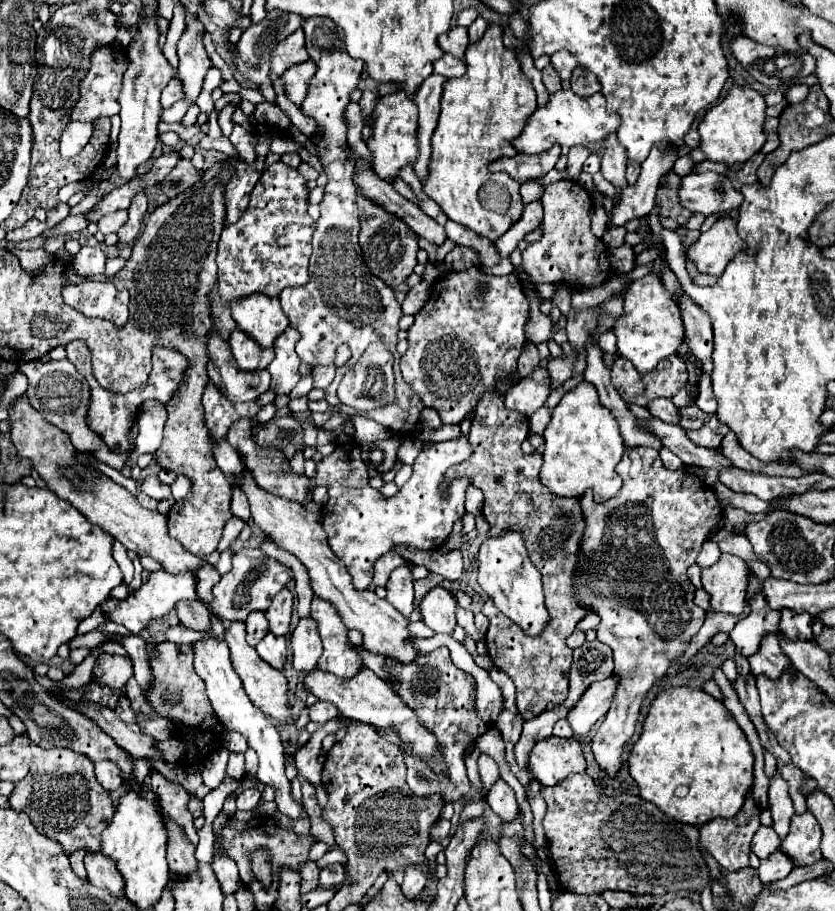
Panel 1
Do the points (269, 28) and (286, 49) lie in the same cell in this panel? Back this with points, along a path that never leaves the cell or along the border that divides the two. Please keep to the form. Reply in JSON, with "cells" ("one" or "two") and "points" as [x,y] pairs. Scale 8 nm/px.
{"cells":"two","points":[[272,81],[269,78],[271,54],[273,53],[275,46],[279,44],[281,40],[284,40],[285,38],[287,38],[287,36],[289,36]]}

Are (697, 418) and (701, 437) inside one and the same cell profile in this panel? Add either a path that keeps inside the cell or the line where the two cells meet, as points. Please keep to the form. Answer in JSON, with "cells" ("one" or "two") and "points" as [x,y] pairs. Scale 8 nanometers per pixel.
{"cells":"two","points":[[686,431],[710,427],[710,429],[714,430],[714,432],[717,432],[718,434],[721,434],[724,437]]}

